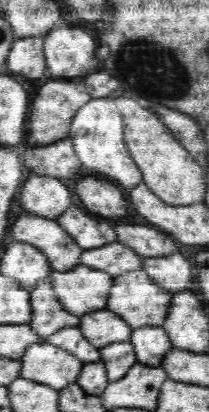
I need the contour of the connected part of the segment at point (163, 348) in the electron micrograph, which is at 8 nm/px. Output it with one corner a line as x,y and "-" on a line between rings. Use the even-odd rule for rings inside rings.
162,325
142,326
133,330
130,341
134,345
138,363
158,367
165,360
166,354
174,349

